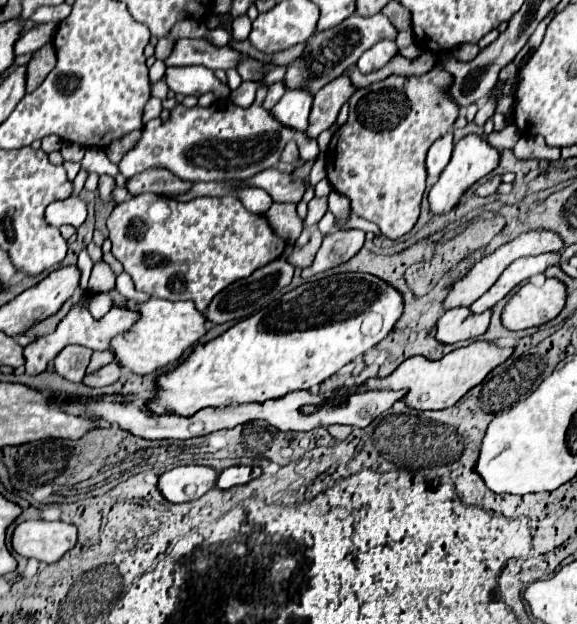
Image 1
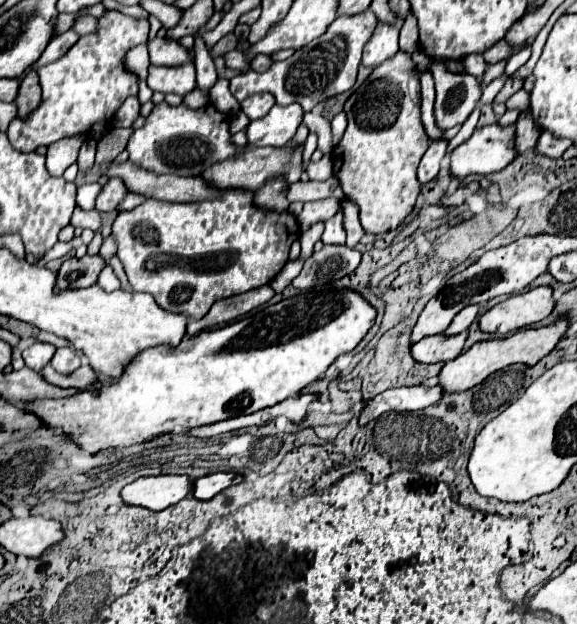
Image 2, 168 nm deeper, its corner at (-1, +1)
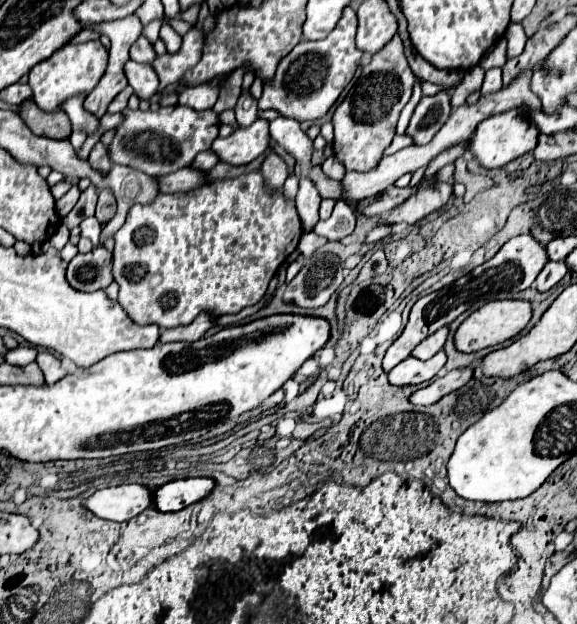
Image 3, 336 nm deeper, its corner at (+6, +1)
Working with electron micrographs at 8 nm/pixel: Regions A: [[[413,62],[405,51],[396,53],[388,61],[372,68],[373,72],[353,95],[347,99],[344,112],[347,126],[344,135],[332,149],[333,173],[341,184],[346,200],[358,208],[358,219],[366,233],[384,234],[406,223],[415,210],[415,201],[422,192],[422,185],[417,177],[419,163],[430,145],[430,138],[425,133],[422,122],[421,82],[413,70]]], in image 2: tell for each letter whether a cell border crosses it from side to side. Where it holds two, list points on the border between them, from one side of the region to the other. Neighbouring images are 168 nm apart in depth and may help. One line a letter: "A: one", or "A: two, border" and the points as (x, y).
A: one

